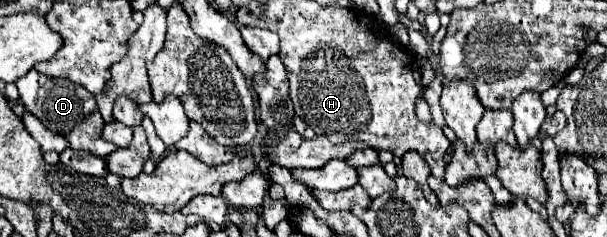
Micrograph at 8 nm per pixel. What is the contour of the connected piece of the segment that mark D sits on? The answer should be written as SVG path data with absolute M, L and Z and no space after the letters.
M31 69L27 75L23 75L17 81L17 87L19 87L19 97L25 105L25 109L29 113L33 113L49 131L67 137L71 143L71 149L87 149L99 157L107 157L109 153L113 153L117 149L113 143L107 143L101 137L101 129L105 123L97 109L93 93L89 93L87 89L75 85L69 79L45 77L45 75L37 73L35 69Z

